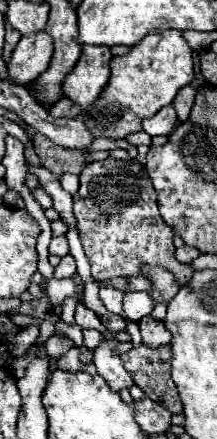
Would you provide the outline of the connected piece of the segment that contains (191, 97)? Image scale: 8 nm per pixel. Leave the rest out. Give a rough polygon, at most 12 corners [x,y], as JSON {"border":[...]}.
{"border":[[187,85],[177,93],[173,107],[179,121],[187,121],[195,87]]}

